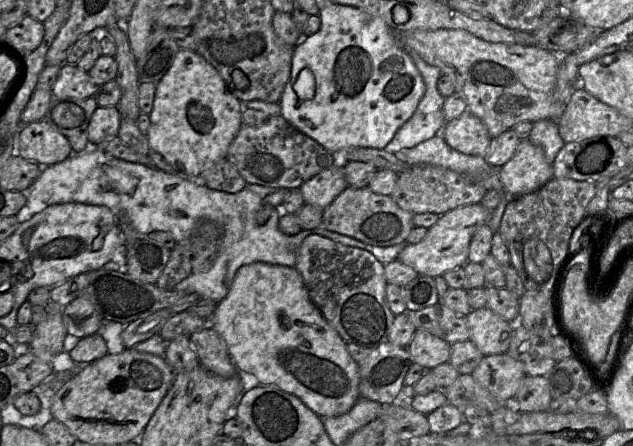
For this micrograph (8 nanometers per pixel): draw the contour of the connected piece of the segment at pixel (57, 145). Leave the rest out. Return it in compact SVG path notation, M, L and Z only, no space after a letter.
M40 120L20 128L16 154L47 167L69 158L73 149L62 133Z

